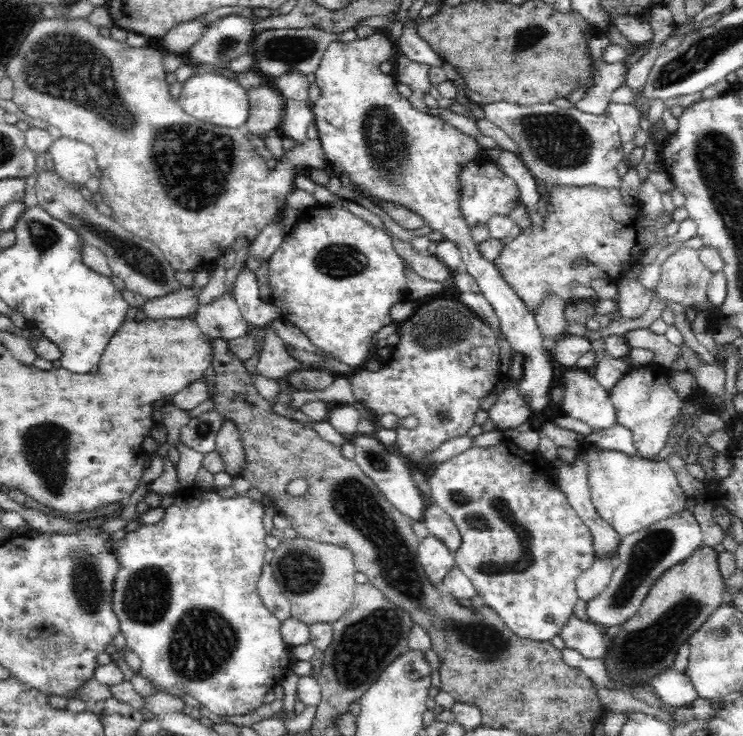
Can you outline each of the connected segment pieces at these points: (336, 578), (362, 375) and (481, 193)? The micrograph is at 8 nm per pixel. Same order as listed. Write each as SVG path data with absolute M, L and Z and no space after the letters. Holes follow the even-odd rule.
M300 536L293 539L283 538L270 562L281 591L290 602L290 616L310 626L316 623L333 623L338 620L352 604L357 583L354 581L356 569L353 554L344 547L311 541Z
M434 300L411 315L410 320L398 329L400 341L386 353L387 362L382 364L378 372L358 371L348 377L352 382L354 397L366 405L377 420L384 414L392 413L399 419L415 416L418 426L414 430L406 430L397 426L398 440L396 444L401 454L408 460L424 462L422 458L436 450L442 442L463 436L475 424L474 417L480 409L480 401L495 391L502 374L499 367L499 346L497 334L484 324L479 316L458 300ZM438 414L448 416L446 422L438 419Z
M481 152L477 157L477 161L469 161L460 168L460 205L462 217L465 218L466 224L472 230L475 226L484 226L494 215L506 215L509 214L516 208L518 203L522 203L520 198L520 191L518 185L512 177L506 175L496 162L490 161Z

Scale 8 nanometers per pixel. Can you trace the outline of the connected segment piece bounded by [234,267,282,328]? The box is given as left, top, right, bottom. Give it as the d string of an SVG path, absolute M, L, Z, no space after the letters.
M243 268L234 282L234 289L234 298L248 326L264 328L282 315L277 306L262 298L256 275L250 269Z

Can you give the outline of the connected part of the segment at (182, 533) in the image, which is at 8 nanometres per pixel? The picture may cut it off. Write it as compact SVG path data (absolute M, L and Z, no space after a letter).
M195 486L191 489L179 489L173 494L174 502L164 508L162 520L156 524L142 525L136 530L128 532L115 546L117 551L118 572L114 574L112 606L118 619L119 630L124 635L127 650L132 651L141 660L141 665L136 674L148 680L155 689L155 693L163 692L174 698L181 698L188 694L202 703L204 708L218 716L238 716L253 712L264 704L264 696L268 690L280 684L284 675L291 668L290 646L284 642L280 633L281 622L266 608L263 603L257 582L264 566L264 554L268 547L264 542L266 529L262 524L264 514L263 504L253 502L248 496L235 498L222 498L218 493L212 493Z

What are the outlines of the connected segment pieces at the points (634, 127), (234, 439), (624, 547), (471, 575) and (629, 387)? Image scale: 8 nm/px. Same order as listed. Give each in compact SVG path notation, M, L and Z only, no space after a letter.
M609 102L607 114L618 125L618 133L620 134L620 138L622 138L622 147L624 148L624 158L629 160L632 150L637 146L635 134L640 128L640 110L638 110L634 103L618 104L616 102Z
M223 417L221 430L215 440L215 450L223 460L223 470L231 477L240 477L242 469L246 466L245 450L242 449L238 427L226 417Z
M690 506L670 518L621 538L616 552L620 563L615 567L608 586L596 598L587 602L587 620L593 625L602 625L602 628L623 625L636 614L656 580L671 566L690 558L695 550L702 547L701 542L701 526L694 518Z
M504 439L500 444L489 447L470 447L464 452L458 453L454 458L445 460L436 465L434 476L426 478L428 484L434 482L432 500L442 507L452 518L460 533L460 546L454 556L455 566L460 569L473 584L478 595L482 596L485 606L490 607L510 627L510 631L522 639L534 642L548 642L557 636L566 621L573 615L572 609L579 599L576 590L576 579L584 572L596 557L593 547L593 536L586 523L578 516L578 513L567 502L566 496L559 486L555 486L557 477L552 473L550 461L541 456L540 452L529 453L518 447L510 439Z
M654 363L632 368L609 392L617 415L616 424L630 430L636 450L642 457L652 457L660 453L675 429L682 400L670 387L670 376L672 374L669 368Z

